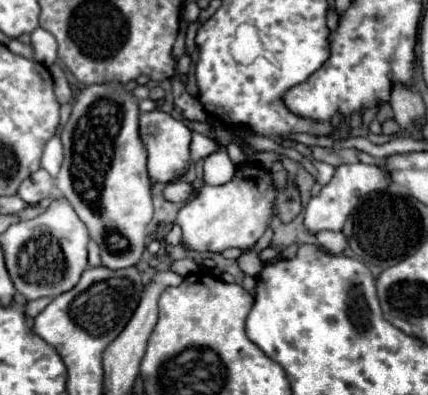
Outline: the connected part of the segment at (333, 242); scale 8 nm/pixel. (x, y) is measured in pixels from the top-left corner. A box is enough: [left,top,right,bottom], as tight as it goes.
[317,231,347,255]

